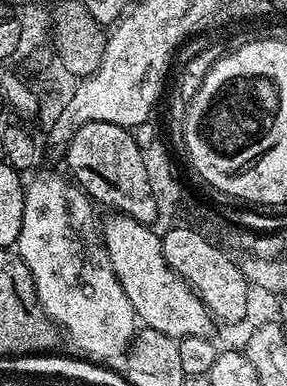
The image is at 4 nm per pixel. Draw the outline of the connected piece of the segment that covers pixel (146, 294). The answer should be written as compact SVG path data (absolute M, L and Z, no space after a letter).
M111 212L110 218L101 222L102 239L106 243L108 257L132 303L134 316L147 329L155 329L175 339L192 335L207 336L211 331L212 318L206 304L194 294L188 284L172 267L162 254L162 239L148 225L142 225L123 213Z

